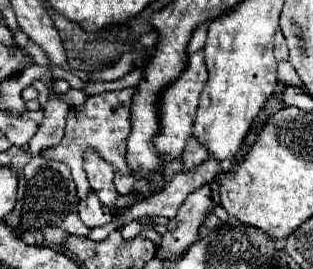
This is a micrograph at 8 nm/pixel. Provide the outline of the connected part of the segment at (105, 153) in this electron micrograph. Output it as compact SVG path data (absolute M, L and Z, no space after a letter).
M123 88L123 90L115 90L115 92L103 92L97 96L89 96L85 104L69 110L65 136L63 136L61 144L41 152L43 158L59 160L71 168L71 176L77 186L77 198L87 198L87 194L91 190L89 182L85 178L85 170L83 170L83 150L87 150L87 146L95 148L111 166L115 166L115 172L131 174L127 160L125 160L125 142L127 142L127 136L131 130L129 108L131 108L133 94L135 94L135 88Z

